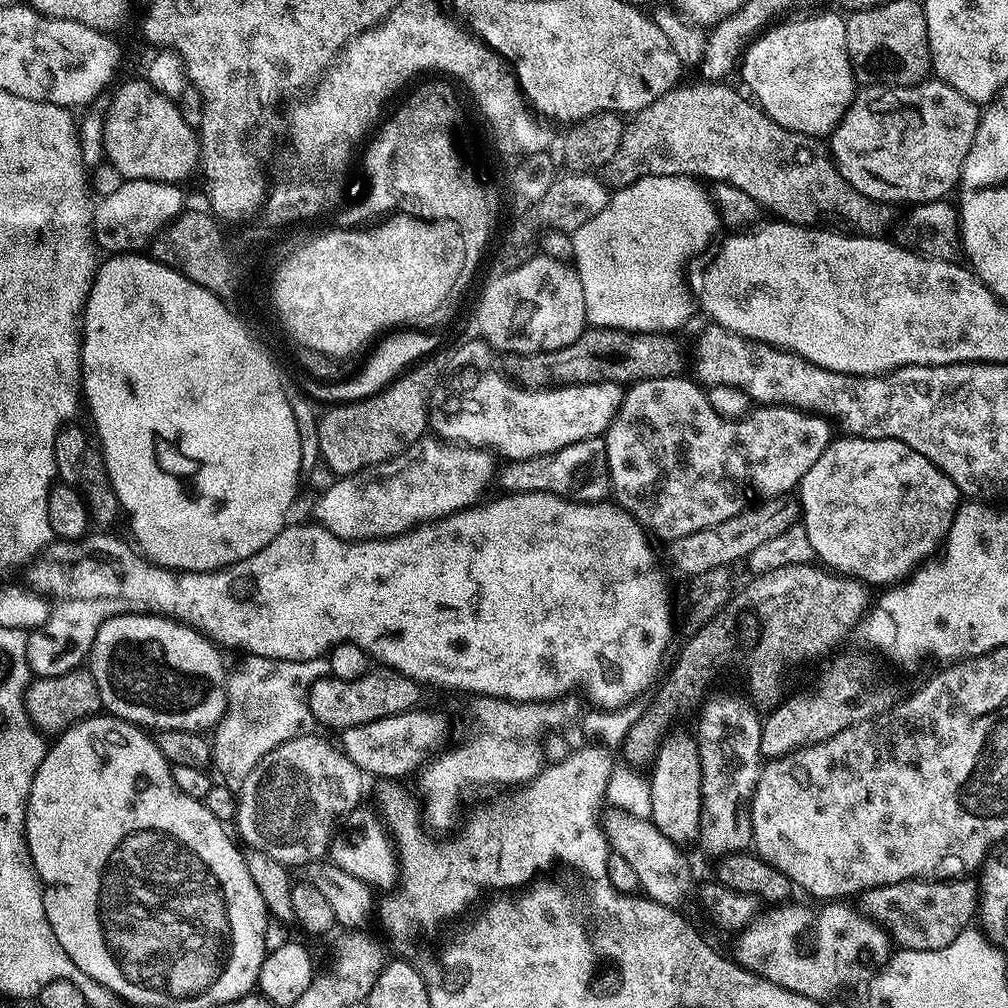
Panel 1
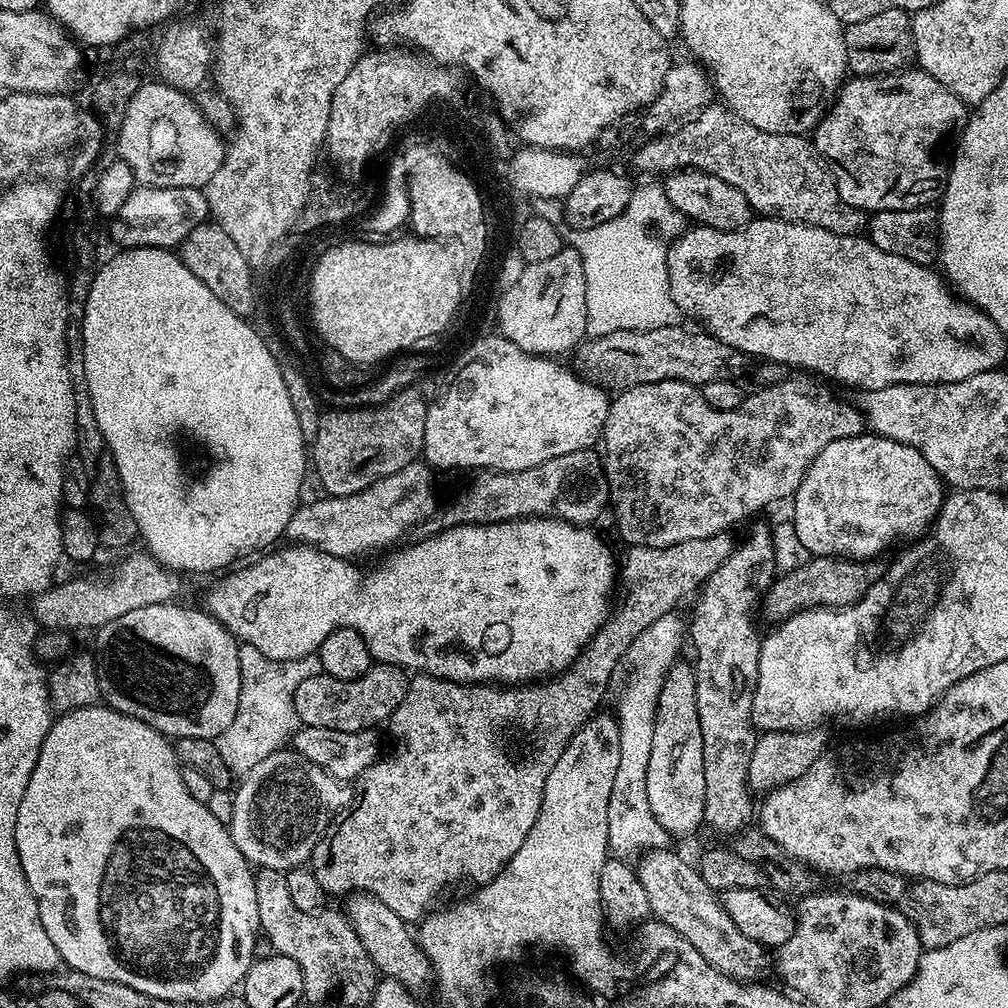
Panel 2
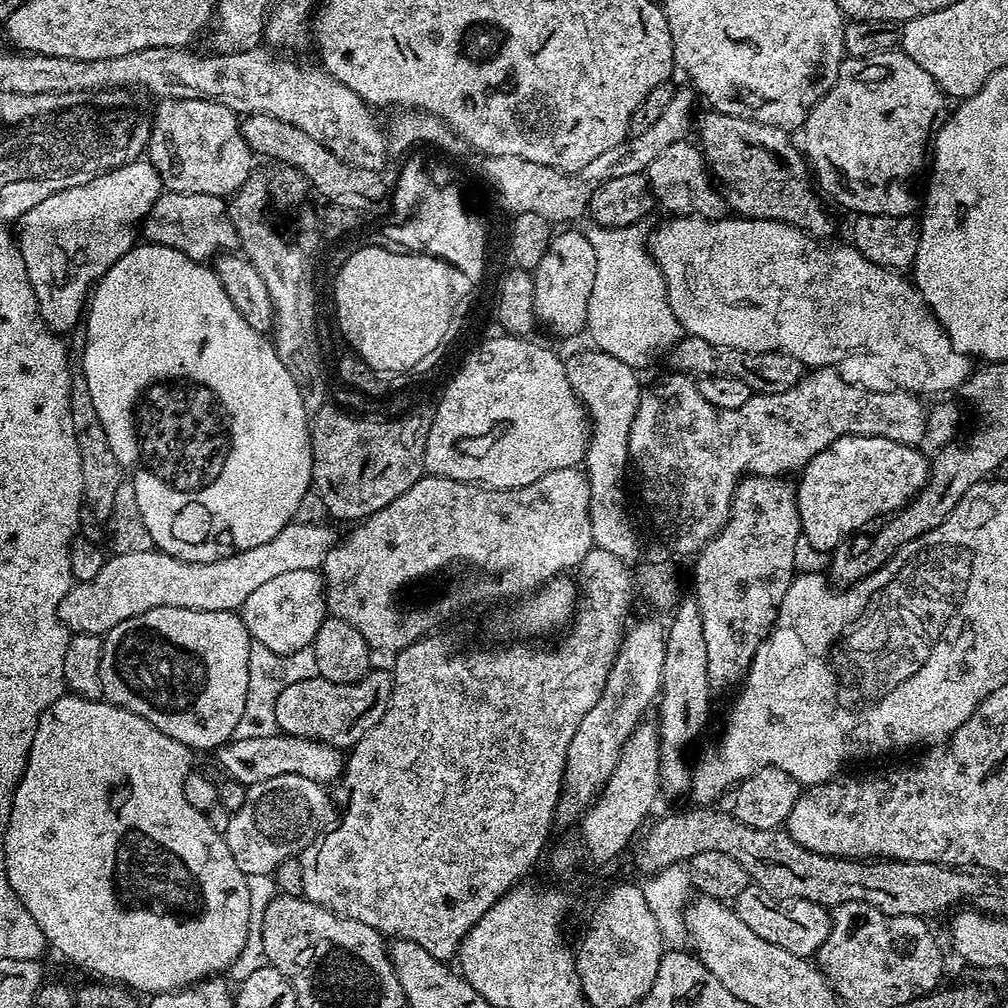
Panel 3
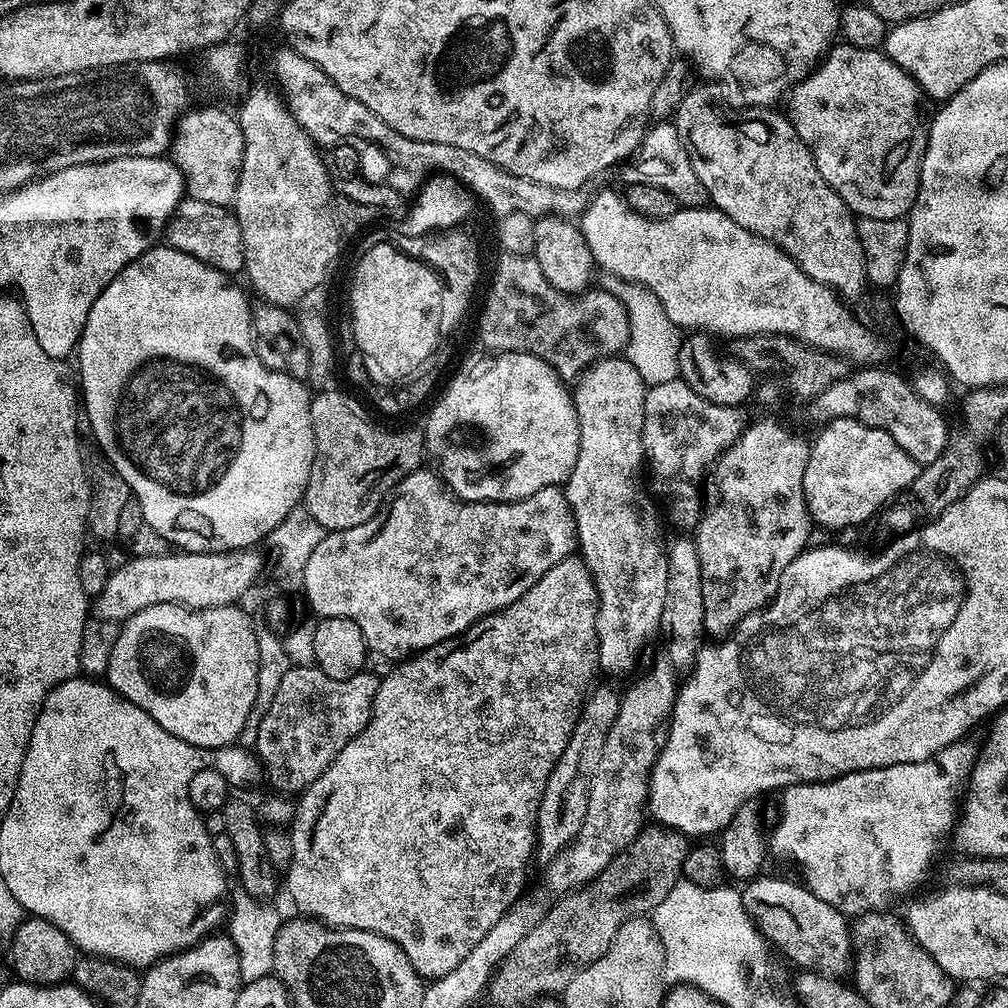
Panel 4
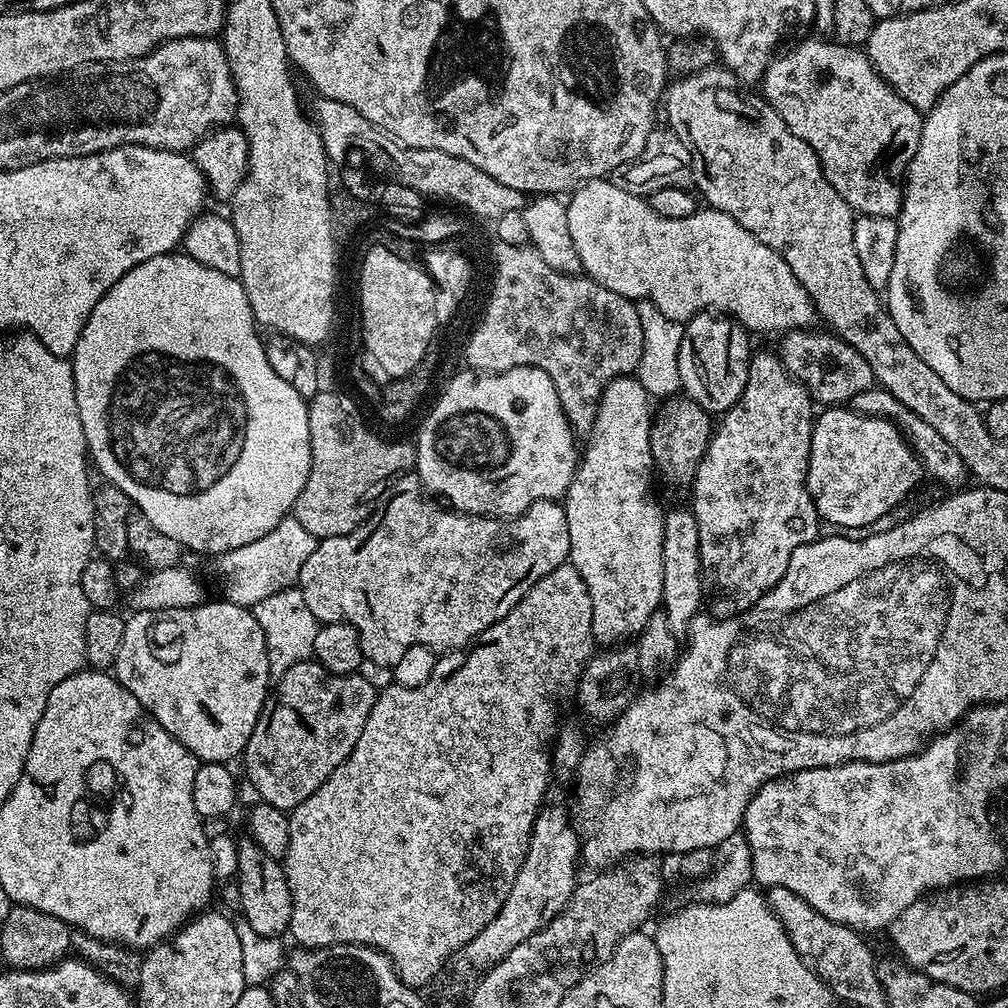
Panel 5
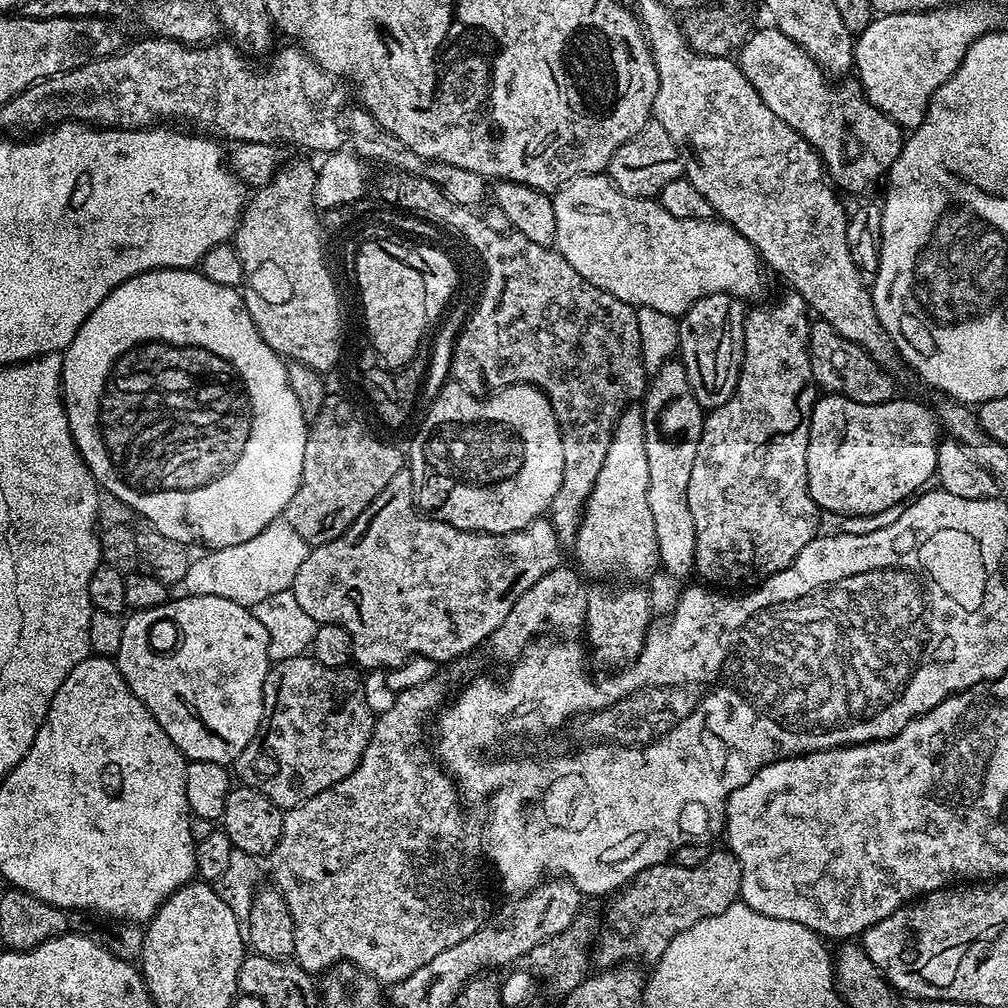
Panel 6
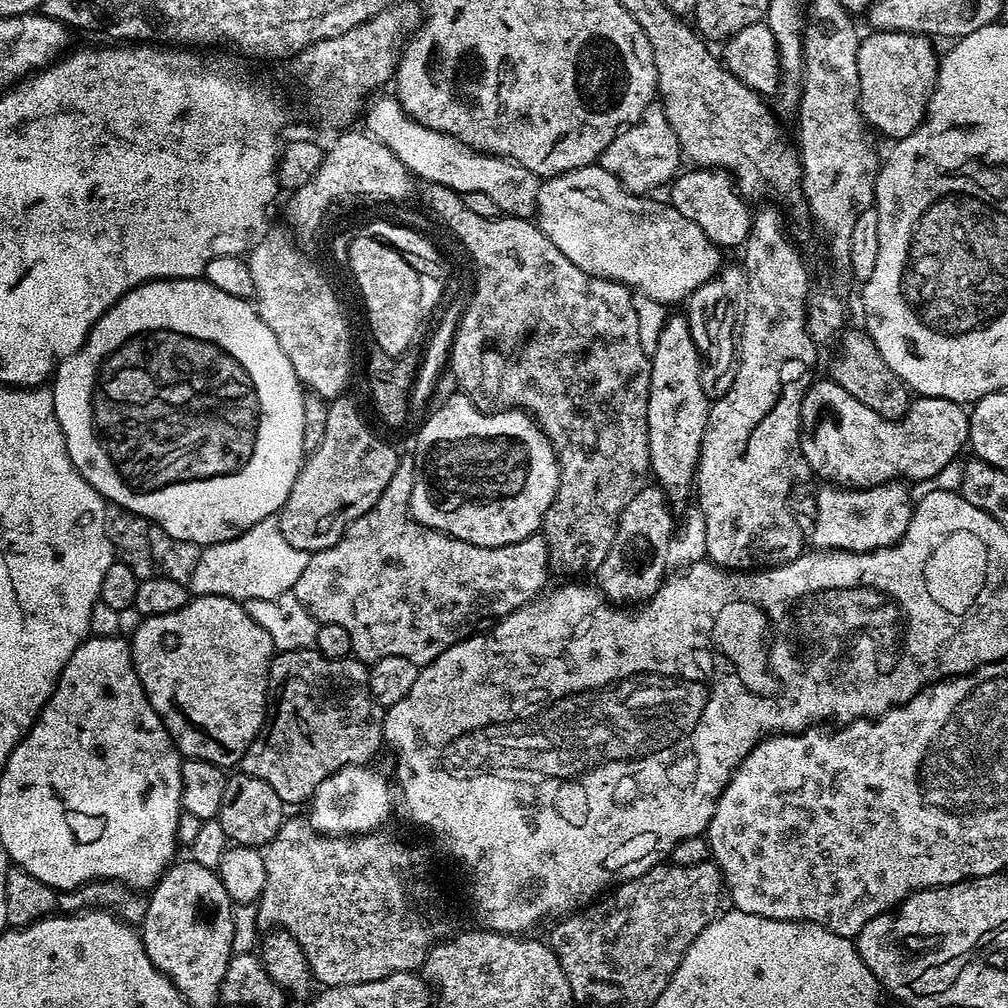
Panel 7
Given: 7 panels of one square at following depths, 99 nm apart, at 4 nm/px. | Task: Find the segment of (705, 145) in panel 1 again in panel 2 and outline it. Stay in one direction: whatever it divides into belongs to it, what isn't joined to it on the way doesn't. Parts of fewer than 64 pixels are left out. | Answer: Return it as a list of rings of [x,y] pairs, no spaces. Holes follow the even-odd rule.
[[[720,102],[709,104],[679,126],[648,138],[636,152],[636,168],[640,172],[660,172],[659,174],[696,168],[699,172],[714,174],[714,178],[722,178],[722,182],[730,182],[730,186],[738,189],[748,199],[753,213],[764,218],[785,220],[791,224],[809,224],[843,236],[855,236],[863,233],[866,228],[865,212],[850,206],[850,202],[841,198],[829,165],[816,151],[815,143],[807,135],[790,132],[770,134],[766,130],[760,130],[758,126],[752,126],[744,117]]]

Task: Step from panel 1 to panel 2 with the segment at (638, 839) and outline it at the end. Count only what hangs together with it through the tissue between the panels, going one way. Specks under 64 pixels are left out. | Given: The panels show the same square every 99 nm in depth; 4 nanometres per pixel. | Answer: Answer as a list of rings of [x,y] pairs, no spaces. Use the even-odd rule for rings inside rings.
[[[668,848],[656,851],[645,851],[638,860],[638,871],[642,890],[646,890],[646,902],[649,913],[659,923],[670,926],[706,962],[717,968],[722,974],[733,976],[735,980],[745,982],[760,982],[764,975],[770,972],[770,952],[765,945],[754,942],[734,926],[730,914],[726,914],[721,897],[712,891],[706,882],[702,882],[699,871],[692,868],[679,856]]]

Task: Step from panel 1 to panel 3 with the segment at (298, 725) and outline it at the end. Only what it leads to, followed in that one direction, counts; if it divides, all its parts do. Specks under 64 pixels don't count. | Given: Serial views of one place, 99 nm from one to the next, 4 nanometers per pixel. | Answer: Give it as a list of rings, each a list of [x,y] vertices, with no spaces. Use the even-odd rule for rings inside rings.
[[[253,643],[250,646],[250,683],[246,685],[246,706],[242,709],[242,718],[238,718],[238,726],[234,726],[234,737],[242,738],[270,738],[277,735],[276,707],[278,694],[286,690],[294,682],[302,682],[306,678],[316,675],[318,662],[314,662],[311,647],[303,648],[292,653],[291,656],[279,656],[267,646]]]

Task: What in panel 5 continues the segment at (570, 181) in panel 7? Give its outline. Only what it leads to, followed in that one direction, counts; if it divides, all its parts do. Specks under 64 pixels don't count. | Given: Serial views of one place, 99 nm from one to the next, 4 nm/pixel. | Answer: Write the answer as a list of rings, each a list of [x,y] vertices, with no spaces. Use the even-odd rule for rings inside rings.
[[[608,178],[585,180],[571,196],[572,200],[567,201],[570,238],[574,238],[581,269],[614,293],[633,302],[653,303],[666,318],[681,322],[705,310],[718,312],[731,316],[753,333],[808,330],[817,322],[816,307],[798,278],[794,278],[794,270],[766,242],[758,242],[750,230],[738,226],[730,214],[704,206],[690,214],[690,218],[662,218],[645,197],[614,186]]]

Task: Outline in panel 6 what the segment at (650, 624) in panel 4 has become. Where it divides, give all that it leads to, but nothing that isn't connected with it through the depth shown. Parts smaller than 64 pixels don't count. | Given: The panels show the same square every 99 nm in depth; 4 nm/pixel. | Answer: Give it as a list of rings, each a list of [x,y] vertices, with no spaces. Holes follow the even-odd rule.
[[[639,407],[625,408],[618,418],[610,450],[606,450],[606,462],[602,462],[602,470],[598,470],[598,482],[594,482],[594,490],[584,507],[584,516],[580,520],[574,551],[579,571],[588,578],[621,576],[624,579],[621,581],[624,582],[644,582],[652,576],[654,569],[660,564],[654,514],[650,514],[650,462],[646,462],[644,414]]]

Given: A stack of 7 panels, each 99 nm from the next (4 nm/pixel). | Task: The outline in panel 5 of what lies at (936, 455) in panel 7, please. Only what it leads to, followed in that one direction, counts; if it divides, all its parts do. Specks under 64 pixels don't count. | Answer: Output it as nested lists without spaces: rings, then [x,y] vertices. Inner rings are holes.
[[[828,406],[815,417],[808,459],[808,492],[821,521],[837,524],[837,529],[864,528],[896,508],[916,488],[922,465],[900,429],[880,416],[863,416],[848,406]]]

